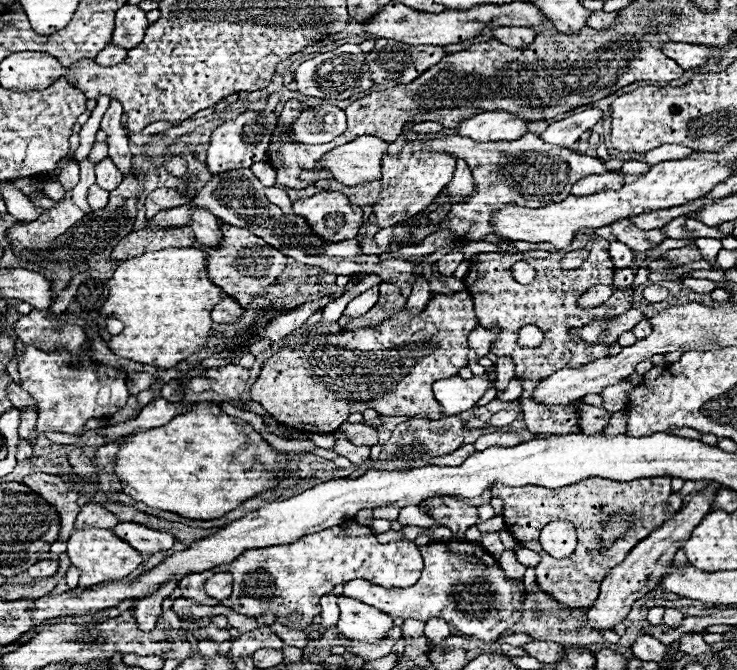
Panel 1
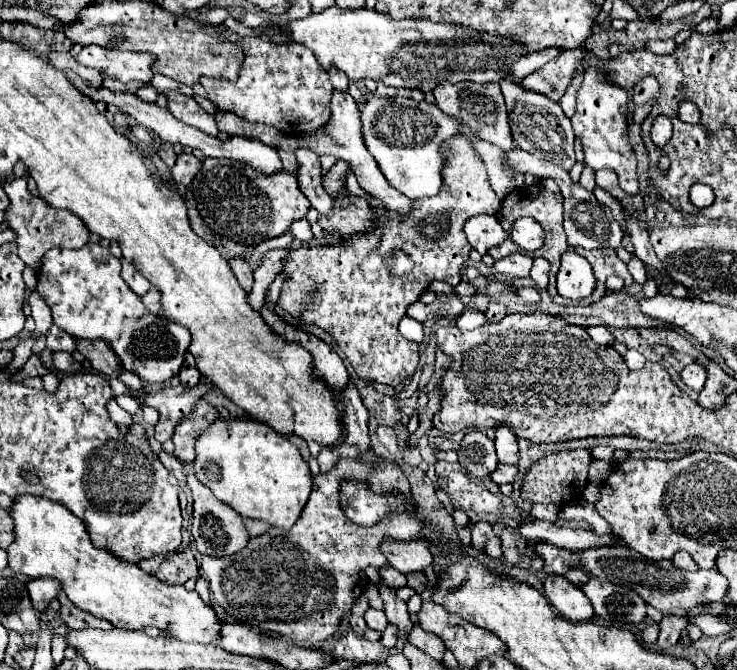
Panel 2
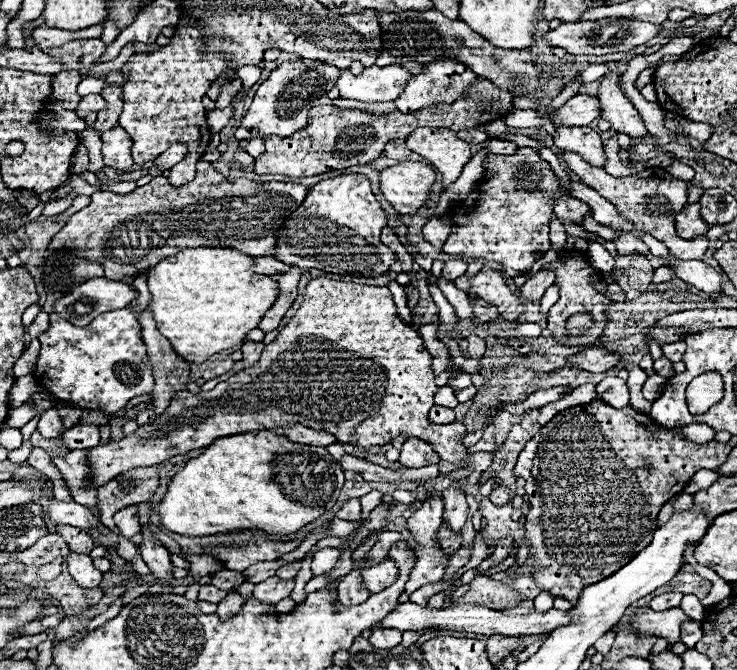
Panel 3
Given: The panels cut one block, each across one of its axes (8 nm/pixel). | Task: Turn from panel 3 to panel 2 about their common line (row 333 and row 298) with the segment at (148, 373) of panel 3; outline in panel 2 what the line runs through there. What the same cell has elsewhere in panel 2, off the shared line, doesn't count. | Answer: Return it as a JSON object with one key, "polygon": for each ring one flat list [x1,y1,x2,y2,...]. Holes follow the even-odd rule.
{"polygon":[[88,242,86,246,82,246,78,250,48,250,42,258,42,268,38,274,38,292,50,306,54,324,58,328,62,328,68,334,78,336,78,338,106,340,112,346,112,350,116,352,116,356,120,358,122,366,130,372,136,372,142,380,160,384,178,374,178,370,184,362,184,354,190,344,188,330,180,324,172,324,172,322,164,320,162,316,148,314,148,310,144,310,144,308,130,310,130,302,136,302,136,306,142,306,142,304,138,304,142,300,138,294,134,294,126,286,126,282,120,276,120,260,116,256,112,256,106,246]]}

